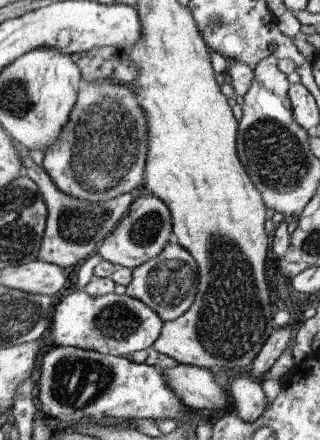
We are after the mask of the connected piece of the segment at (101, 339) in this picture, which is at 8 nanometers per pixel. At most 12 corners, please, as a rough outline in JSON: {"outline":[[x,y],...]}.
{"outline":[[126,294],[60,295],[57,346],[131,357],[163,323]]}

